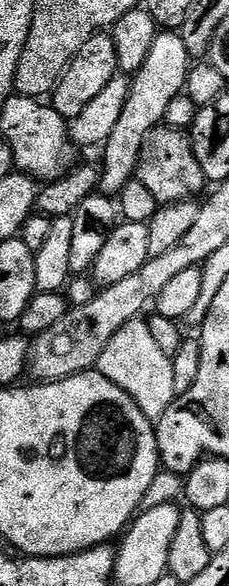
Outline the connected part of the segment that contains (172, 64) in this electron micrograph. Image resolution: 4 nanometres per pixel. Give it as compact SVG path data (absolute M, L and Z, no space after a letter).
M162 31L150 49L143 67L137 72L130 85L130 94L123 100L122 111L111 131L107 132L104 148L104 165L99 174L99 192L117 197L131 182L138 170L139 157L142 155L144 141L148 133L154 131L166 118L168 106L173 98L183 94L192 58L187 53L181 34Z

